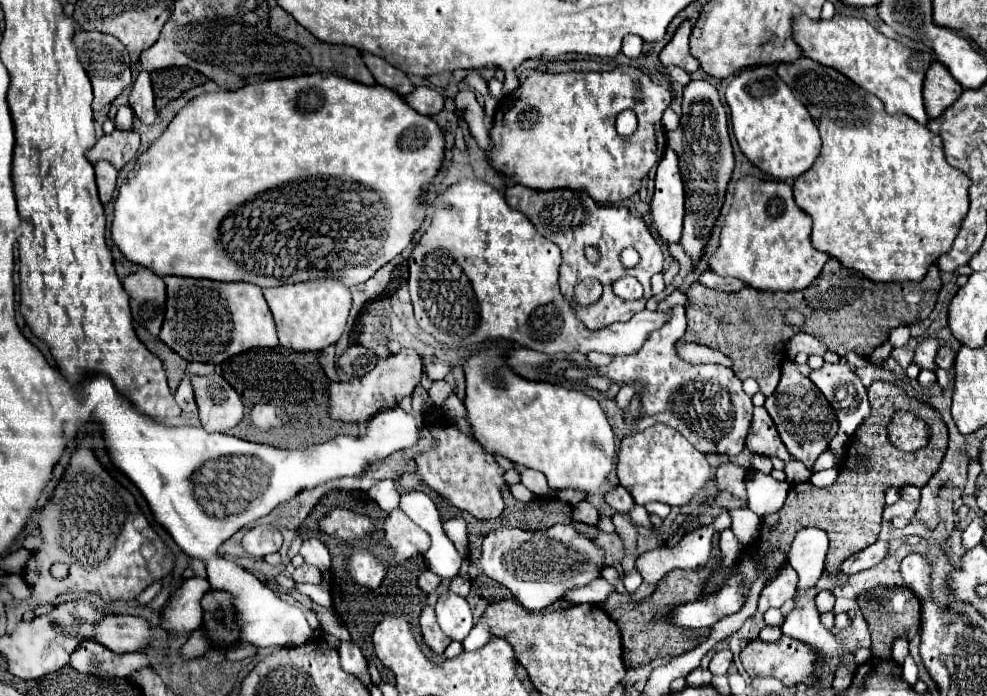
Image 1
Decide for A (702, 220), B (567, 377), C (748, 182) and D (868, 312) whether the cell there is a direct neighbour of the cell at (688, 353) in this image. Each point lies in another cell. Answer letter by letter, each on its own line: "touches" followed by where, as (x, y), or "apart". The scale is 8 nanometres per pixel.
A: apart
B: touches (696, 363)
C: apart
D: touches (709, 347)

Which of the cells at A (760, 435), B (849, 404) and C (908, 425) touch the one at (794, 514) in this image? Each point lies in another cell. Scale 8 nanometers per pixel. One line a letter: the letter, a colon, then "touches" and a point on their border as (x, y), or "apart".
A: apart
B: touches (860, 425)
C: touches (917, 417)

